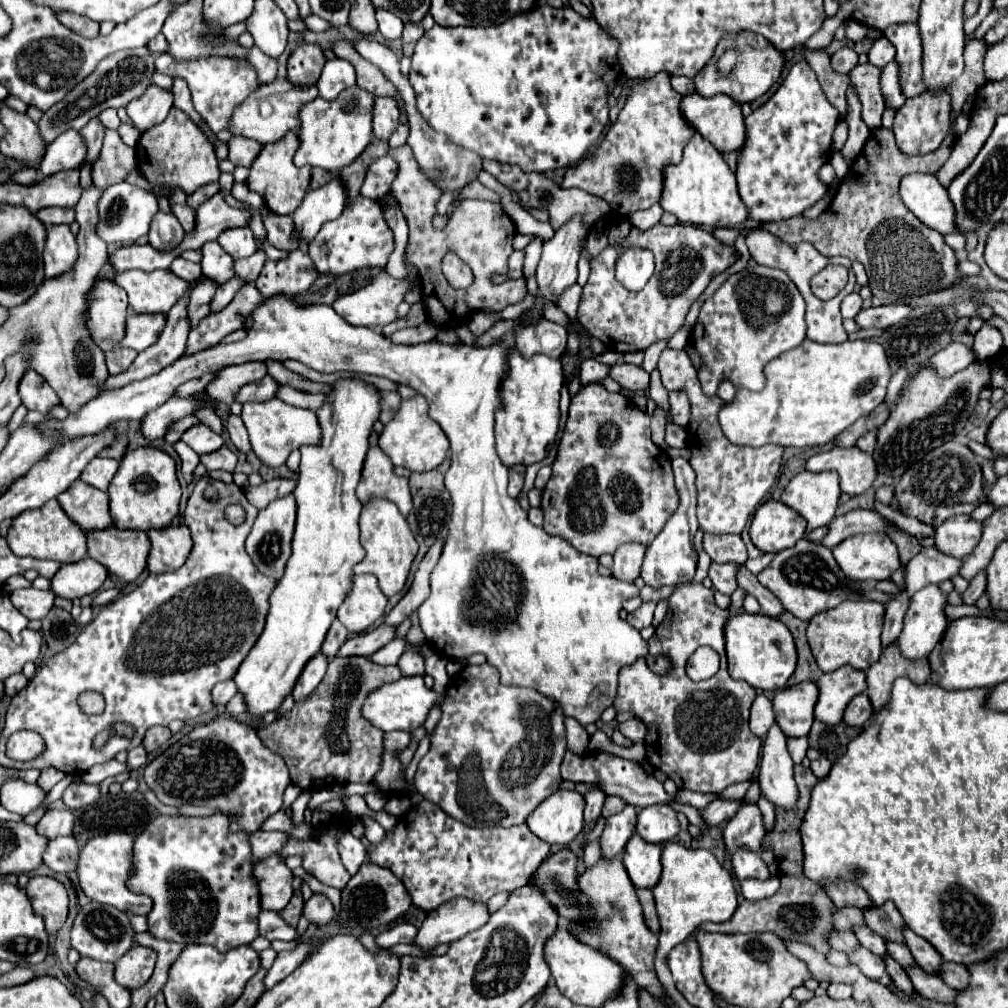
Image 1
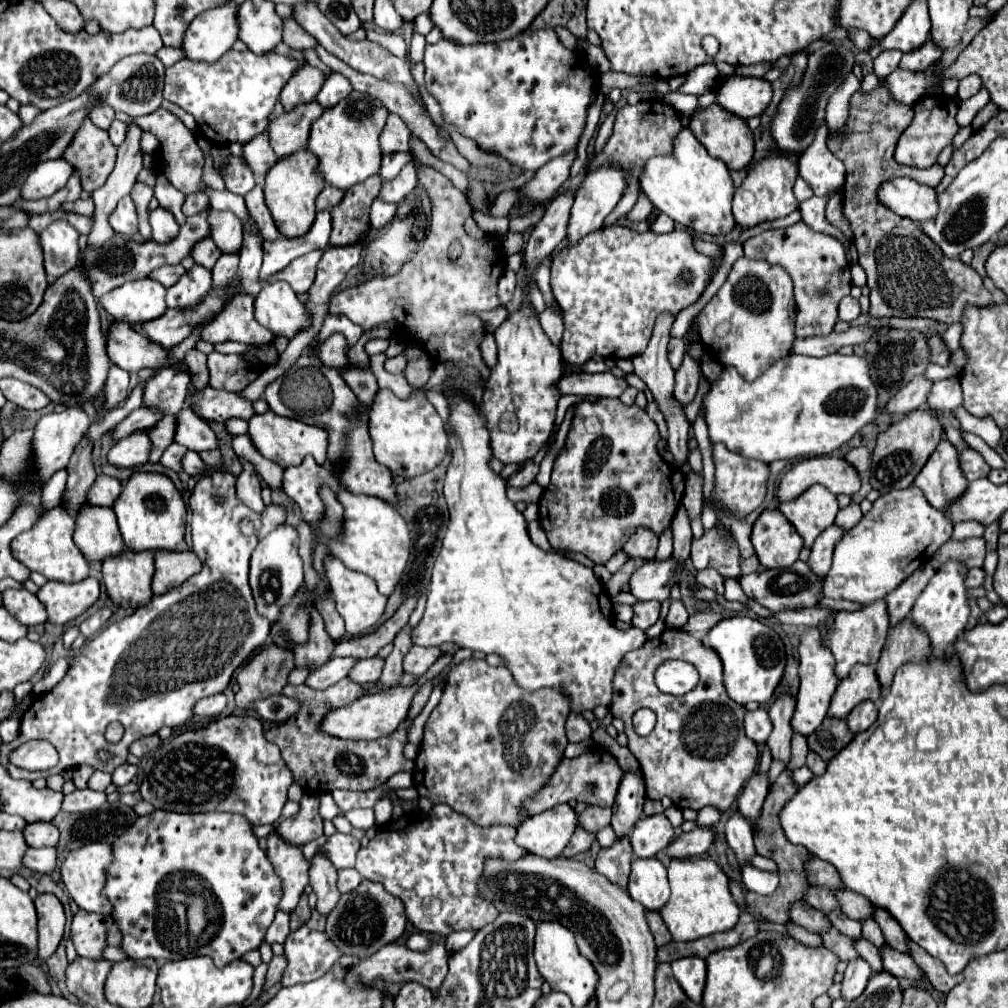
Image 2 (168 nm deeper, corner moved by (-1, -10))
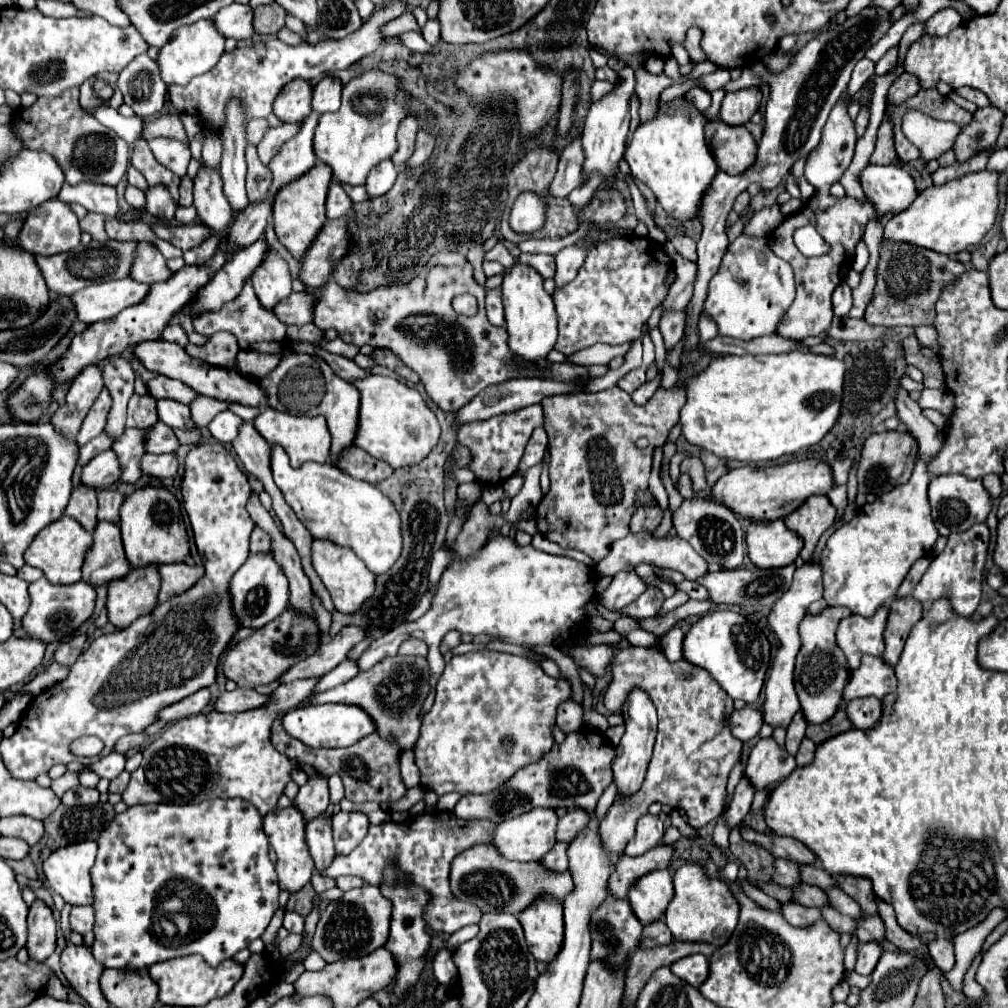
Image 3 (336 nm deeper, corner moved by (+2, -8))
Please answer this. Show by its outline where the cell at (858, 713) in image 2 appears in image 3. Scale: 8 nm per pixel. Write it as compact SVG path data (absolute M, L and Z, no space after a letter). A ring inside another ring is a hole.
M865 697L865 699L853 699L845 707L853 727L857 729L869 729L875 725L881 717L881 701L875 697Z

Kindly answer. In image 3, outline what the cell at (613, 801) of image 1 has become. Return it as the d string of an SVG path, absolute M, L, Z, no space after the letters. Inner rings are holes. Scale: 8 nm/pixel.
M571 809L557 823L557 841L571 841L585 825L589 823L589 815L583 809Z

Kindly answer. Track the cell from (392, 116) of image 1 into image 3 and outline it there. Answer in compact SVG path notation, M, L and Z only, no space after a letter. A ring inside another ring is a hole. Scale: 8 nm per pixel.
M409 115L401 125L399 125L399 131L397 131L397 143L399 143L399 149L397 153L393 155L393 163L395 167L401 167L407 163L407 159L413 155L413 149L415 149L415 137L417 137L417 131L419 131L421 123L417 117Z

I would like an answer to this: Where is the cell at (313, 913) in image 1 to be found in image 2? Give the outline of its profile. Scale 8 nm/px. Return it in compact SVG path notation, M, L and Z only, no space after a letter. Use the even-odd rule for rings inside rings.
M316 853L310 865L310 887L318 897L316 911L320 915L328 915L332 907L336 907L340 891L336 889L336 867L320 853Z

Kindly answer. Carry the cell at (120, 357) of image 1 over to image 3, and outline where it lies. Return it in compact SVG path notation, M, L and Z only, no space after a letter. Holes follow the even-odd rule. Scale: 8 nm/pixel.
M103 389L101 395L97 397L97 401L93 403L93 407L89 409L87 417L83 419L81 431L77 433L77 445L79 447L85 445L87 441L91 441L93 437L97 437L97 435L103 433L103 427L105 427L109 409L111 409L111 397L109 397L109 391Z

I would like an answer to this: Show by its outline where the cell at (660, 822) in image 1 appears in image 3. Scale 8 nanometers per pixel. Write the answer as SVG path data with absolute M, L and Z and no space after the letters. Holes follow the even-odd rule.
M643 815L639 821L637 821L637 827L635 827L635 835L633 839L629 839L627 847L625 847L625 855L629 857L639 857L643 855L645 851L649 851L651 847L659 845L661 837L663 837L665 829L663 829L663 821L655 815Z

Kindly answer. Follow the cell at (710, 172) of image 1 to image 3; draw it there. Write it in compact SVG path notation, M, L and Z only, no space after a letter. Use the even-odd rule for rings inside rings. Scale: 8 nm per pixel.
M685 95L677 111L665 113L663 103L657 101L657 113L651 121L639 123L631 143L625 147L623 159L629 163L631 173L641 179L655 193L663 209L677 219L697 217L703 191L709 187L717 173L715 157L705 141L707 119Z

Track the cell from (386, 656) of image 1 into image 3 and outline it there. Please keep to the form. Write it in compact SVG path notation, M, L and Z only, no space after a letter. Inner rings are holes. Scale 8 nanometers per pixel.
M345 659L345 661L341 661L341 665L337 665L333 671L325 673L323 677L319 677L317 685L313 687L313 693L321 693L321 691L325 691L325 689L331 689L331 687L335 687L335 685L341 685L341 683L353 679L357 673L359 673L359 669L357 669L355 661Z

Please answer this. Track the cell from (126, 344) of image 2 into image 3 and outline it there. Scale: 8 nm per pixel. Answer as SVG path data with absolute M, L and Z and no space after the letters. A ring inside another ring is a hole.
M163 339L145 341L145 343L139 343L135 347L135 355L147 369L151 369L155 373L161 373L161 375L167 375L171 379L179 379L185 385L189 385L193 391L197 391L199 395L213 397L213 399L219 399L219 401L227 401L227 403L241 403L241 405L249 405L249 407L259 407L259 409L267 407L265 391L259 387L257 381L247 379L247 377L239 375L237 371L205 365L203 361L197 361L197 359L189 357L185 353L185 349L181 349L179 345L167 343Z

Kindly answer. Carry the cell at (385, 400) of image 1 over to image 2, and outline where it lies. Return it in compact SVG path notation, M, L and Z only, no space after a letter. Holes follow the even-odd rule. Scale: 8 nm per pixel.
M346 369L342 371L342 377L344 381L348 383L348 387L354 391L354 395L366 405L366 407L372 407L374 403L374 397L378 393L378 383L376 383L376 377L372 371L360 371L360 369Z

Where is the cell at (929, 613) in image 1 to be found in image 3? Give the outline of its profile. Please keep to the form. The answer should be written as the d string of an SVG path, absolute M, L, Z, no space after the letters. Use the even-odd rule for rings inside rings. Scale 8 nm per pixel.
M987 523L973 525L967 533L953 533L947 537L947 547L943 553L939 553L921 581L917 583L913 597L921 601L925 607L941 599L943 595L949 595L953 609L963 615L971 617L981 601L981 583L985 575L985 561L987 561L987 549L989 549L989 527Z

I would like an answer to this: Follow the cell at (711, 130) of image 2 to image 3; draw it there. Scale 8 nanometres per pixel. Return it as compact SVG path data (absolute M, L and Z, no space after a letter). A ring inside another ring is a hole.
M719 119L709 121L705 135L721 171L737 175L753 165L753 157L757 157L757 143L743 125L731 127Z

